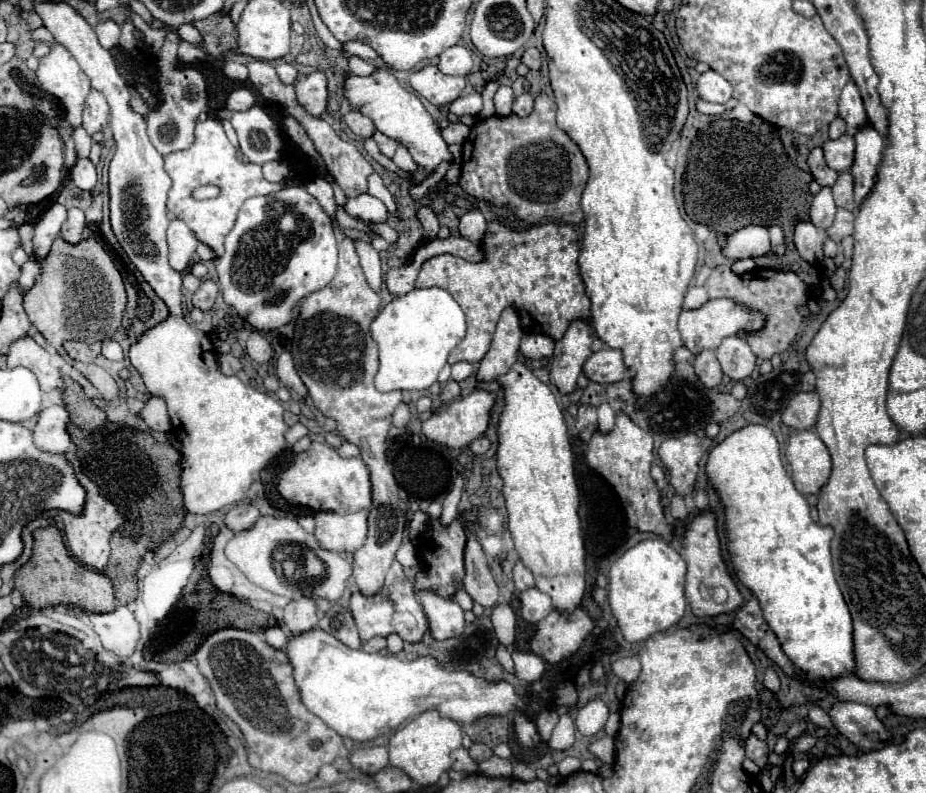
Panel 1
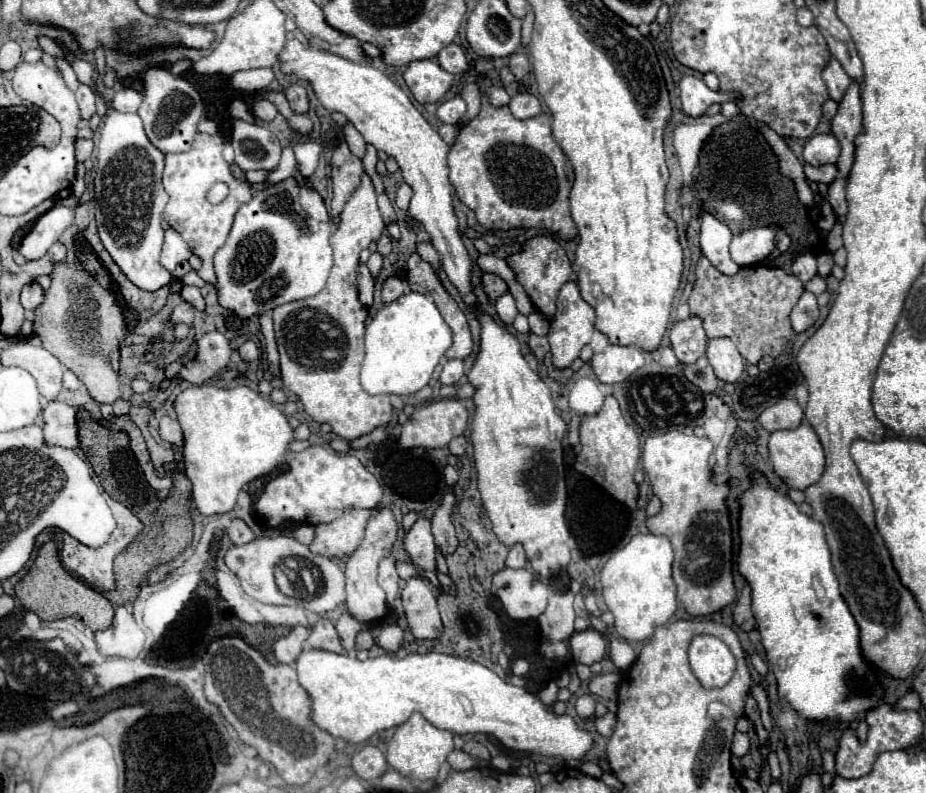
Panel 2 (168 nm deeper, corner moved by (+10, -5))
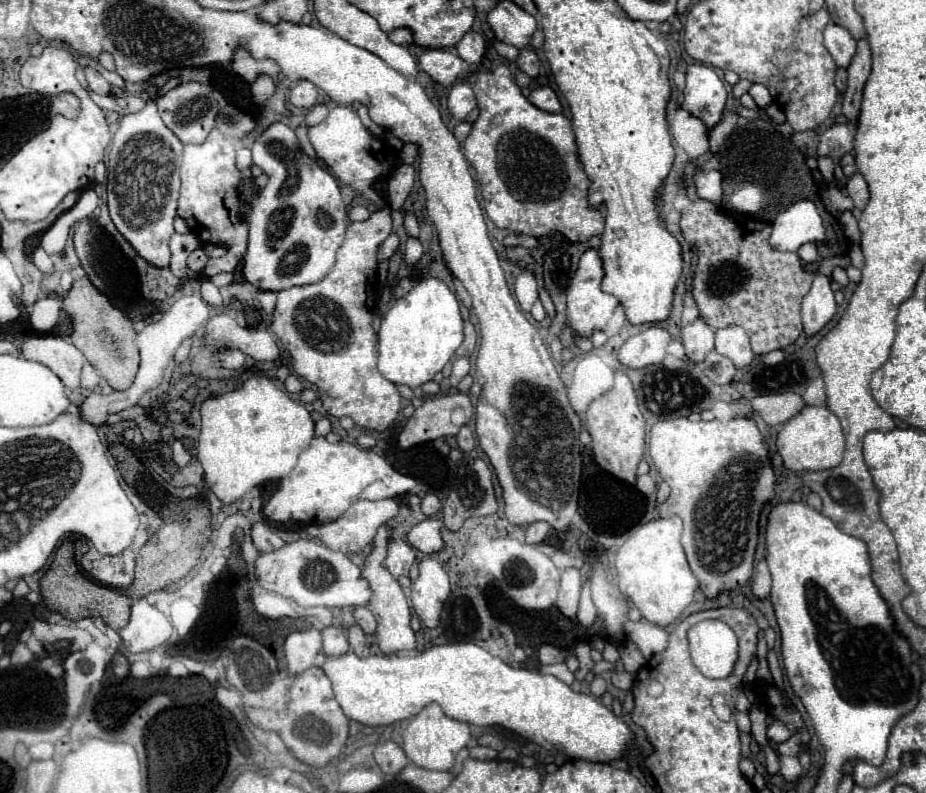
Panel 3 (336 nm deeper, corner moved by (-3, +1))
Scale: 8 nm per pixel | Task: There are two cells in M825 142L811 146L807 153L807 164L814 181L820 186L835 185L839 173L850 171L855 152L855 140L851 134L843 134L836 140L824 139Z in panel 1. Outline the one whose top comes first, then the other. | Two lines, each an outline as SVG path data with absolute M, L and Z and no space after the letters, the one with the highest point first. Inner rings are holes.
M843 134L836 140L824 139L825 142L819 144L823 149L827 166L832 170L841 173L850 171L855 152L855 140L851 134Z
M819 145L811 146L810 152L807 153L807 164L810 168L810 173L813 176L814 181L817 181L820 186L830 186L835 185L839 172L832 170L827 166L827 161L825 161L825 155L823 149Z

